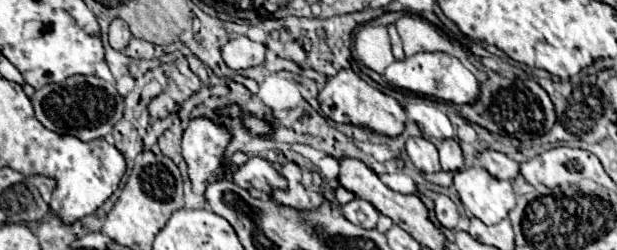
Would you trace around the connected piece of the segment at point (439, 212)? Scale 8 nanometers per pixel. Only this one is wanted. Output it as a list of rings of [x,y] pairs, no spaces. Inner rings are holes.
[[[437,196],[435,198],[435,216],[443,228],[453,230],[457,226],[459,212],[457,212],[457,206],[451,202],[449,196]]]

